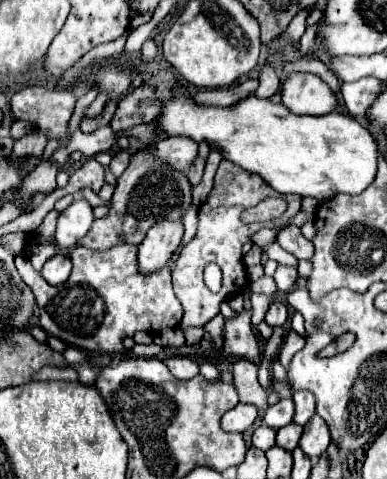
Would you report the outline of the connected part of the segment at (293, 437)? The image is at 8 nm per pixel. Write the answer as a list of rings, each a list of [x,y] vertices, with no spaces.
[[[292,422],[292,424],[288,424],[288,426],[284,426],[284,428],[278,430],[276,444],[282,446],[282,448],[286,448],[288,452],[292,452],[298,446],[300,436],[302,436],[302,426],[298,426],[298,424]]]

